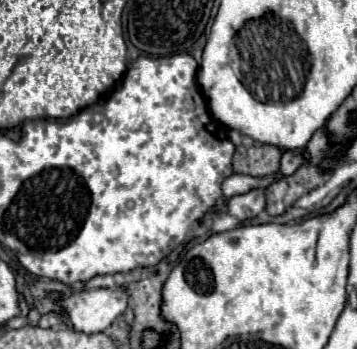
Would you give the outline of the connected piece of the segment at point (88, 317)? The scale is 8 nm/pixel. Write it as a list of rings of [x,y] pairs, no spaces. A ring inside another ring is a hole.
[[[92,289],[70,295],[68,299],[58,299],[56,305],[70,317],[70,325],[78,333],[102,333],[112,325],[116,317],[120,317],[128,307],[128,291],[126,289]]]

